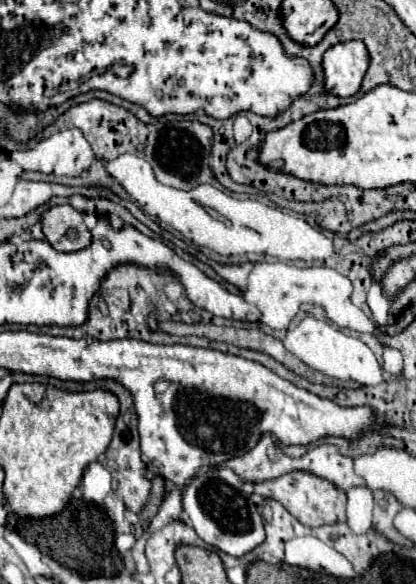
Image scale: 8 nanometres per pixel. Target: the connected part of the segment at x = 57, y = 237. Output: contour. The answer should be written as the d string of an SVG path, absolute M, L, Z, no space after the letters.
M70 205L50 207L42 217L42 231L48 243L62 253L80 251L92 241L82 213Z

